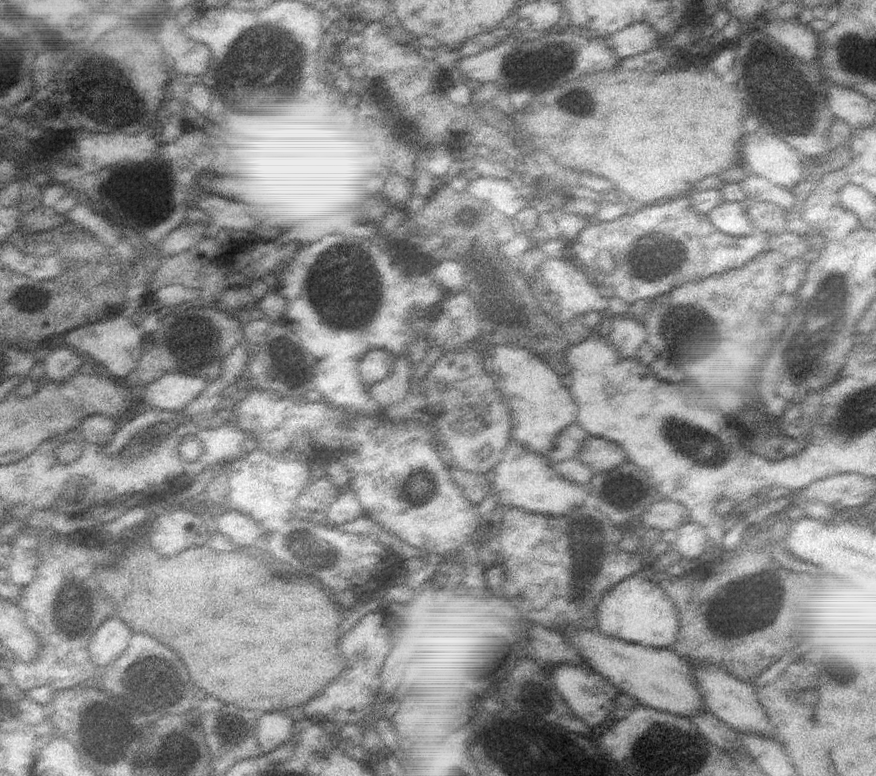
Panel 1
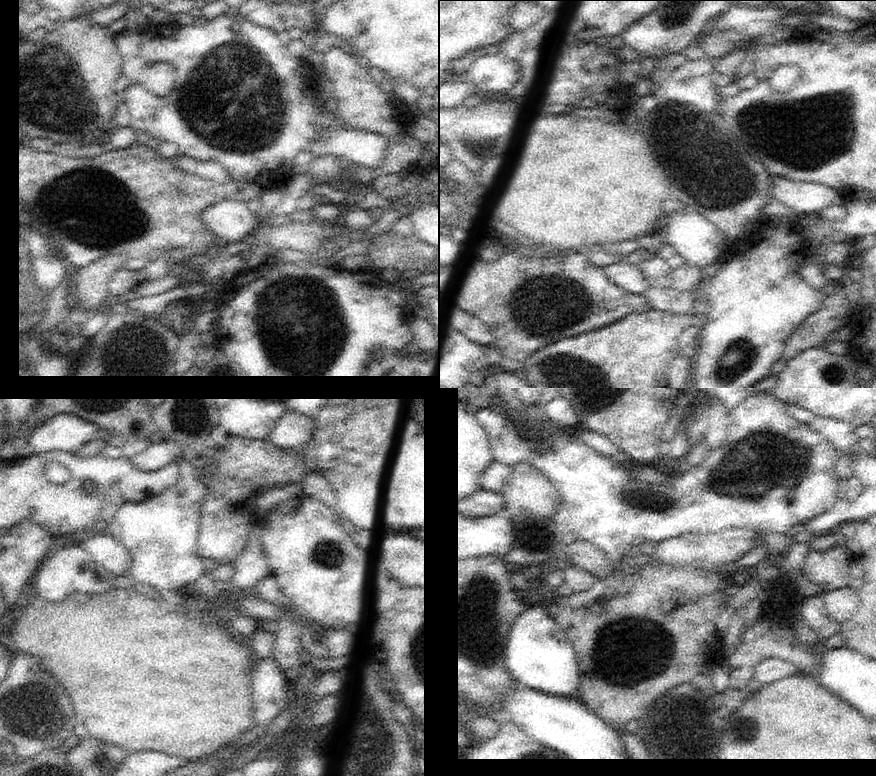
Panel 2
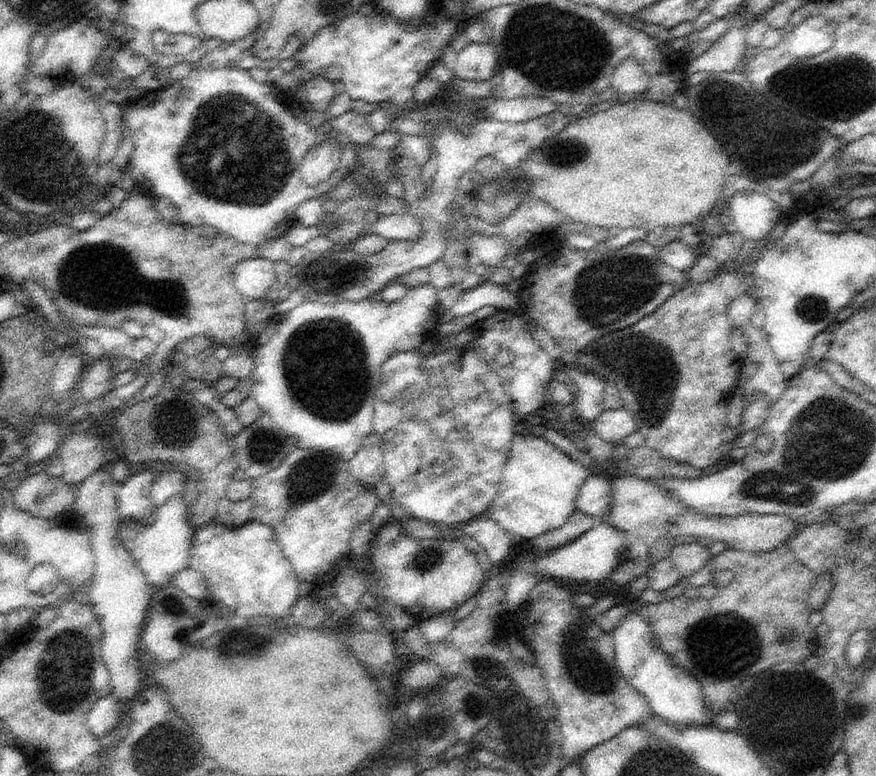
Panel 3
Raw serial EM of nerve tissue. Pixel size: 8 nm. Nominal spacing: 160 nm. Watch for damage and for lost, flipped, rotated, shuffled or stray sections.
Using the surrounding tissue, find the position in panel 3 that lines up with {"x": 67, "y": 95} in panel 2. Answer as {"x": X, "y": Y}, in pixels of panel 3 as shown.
{"x": 69, "y": 169}

